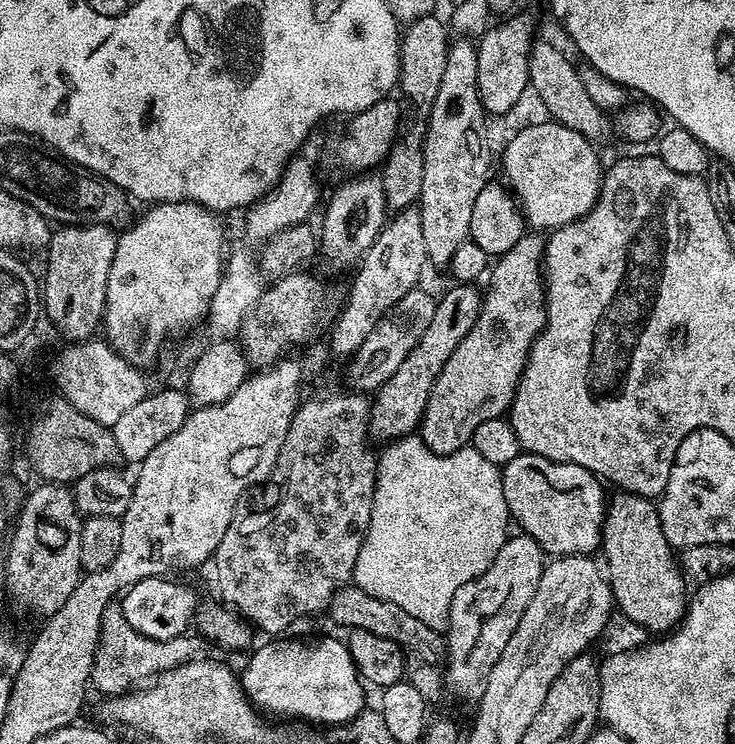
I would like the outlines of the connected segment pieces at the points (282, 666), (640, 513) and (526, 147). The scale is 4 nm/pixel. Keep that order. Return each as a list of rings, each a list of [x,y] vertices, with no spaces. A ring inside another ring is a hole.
[[[336,636],[280,639],[284,638],[272,638],[269,644],[257,647],[245,662],[244,672],[239,673],[240,684],[253,708],[269,717],[297,716],[300,719],[297,721],[327,726],[347,724],[359,712],[365,711],[365,685],[350,658],[348,645],[341,637],[340,640]]]
[[[623,490],[607,501],[602,533],[603,563],[608,584],[619,615],[648,629],[652,634],[667,634],[684,619],[689,593],[684,593],[686,577],[677,553],[662,534],[660,509],[649,497]]]
[[[544,118],[541,124],[528,124],[521,132],[512,136],[504,148],[504,176],[507,187],[516,198],[520,211],[524,213],[527,227],[532,230],[555,230],[582,218],[594,206],[600,193],[602,164],[596,157],[593,141],[587,140],[578,130],[570,130],[551,118]]]

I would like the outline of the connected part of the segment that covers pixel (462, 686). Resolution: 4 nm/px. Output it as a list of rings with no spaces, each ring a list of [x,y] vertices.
[[[527,534],[509,535],[502,550],[490,562],[490,566],[476,580],[466,582],[454,594],[450,602],[450,614],[446,629],[446,684],[456,696],[464,700],[479,702],[486,690],[490,670],[494,662],[502,658],[510,634],[518,630],[534,590],[544,573],[546,553],[540,543]]]

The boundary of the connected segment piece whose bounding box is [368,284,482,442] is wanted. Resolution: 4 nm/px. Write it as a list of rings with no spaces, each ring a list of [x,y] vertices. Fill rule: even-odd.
[[[456,284],[443,297],[436,301],[434,322],[426,326],[426,334],[418,338],[418,346],[410,350],[406,362],[390,374],[390,378],[380,388],[375,389],[374,399],[368,413],[368,434],[373,441],[391,442],[401,440],[403,436],[411,436],[419,429],[420,419],[424,416],[426,402],[430,402],[430,390],[442,374],[442,366],[446,366],[446,358],[454,354],[454,349],[466,334],[470,334],[470,326],[478,322],[482,292],[476,284]]]

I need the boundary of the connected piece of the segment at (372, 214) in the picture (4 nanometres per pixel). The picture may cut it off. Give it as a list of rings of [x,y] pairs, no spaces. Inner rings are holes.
[[[356,174],[345,184],[340,185],[336,193],[323,205],[324,221],[318,224],[318,252],[321,257],[325,256],[328,260],[337,260],[340,264],[355,265],[370,250],[370,246],[378,238],[381,228],[386,223],[386,215],[389,211],[388,203],[384,197],[384,182],[376,174]]]

